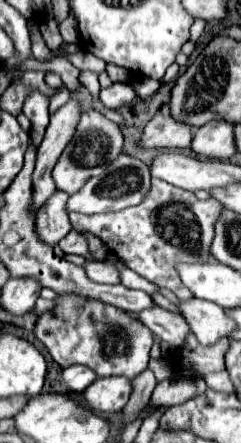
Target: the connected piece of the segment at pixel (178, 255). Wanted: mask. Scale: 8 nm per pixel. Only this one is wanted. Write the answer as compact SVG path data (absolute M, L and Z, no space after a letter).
M152 179L152 191L148 199L136 207L128 207L116 213L70 213L70 223L80 233L92 233L104 241L104 245L116 253L124 263L156 283L158 287L166 287L178 295L180 301L190 299L190 289L180 281L176 271L178 263L208 263L210 261L210 245L214 239L214 223L222 213L222 203L216 199L200 201L194 193L168 185L162 179Z

